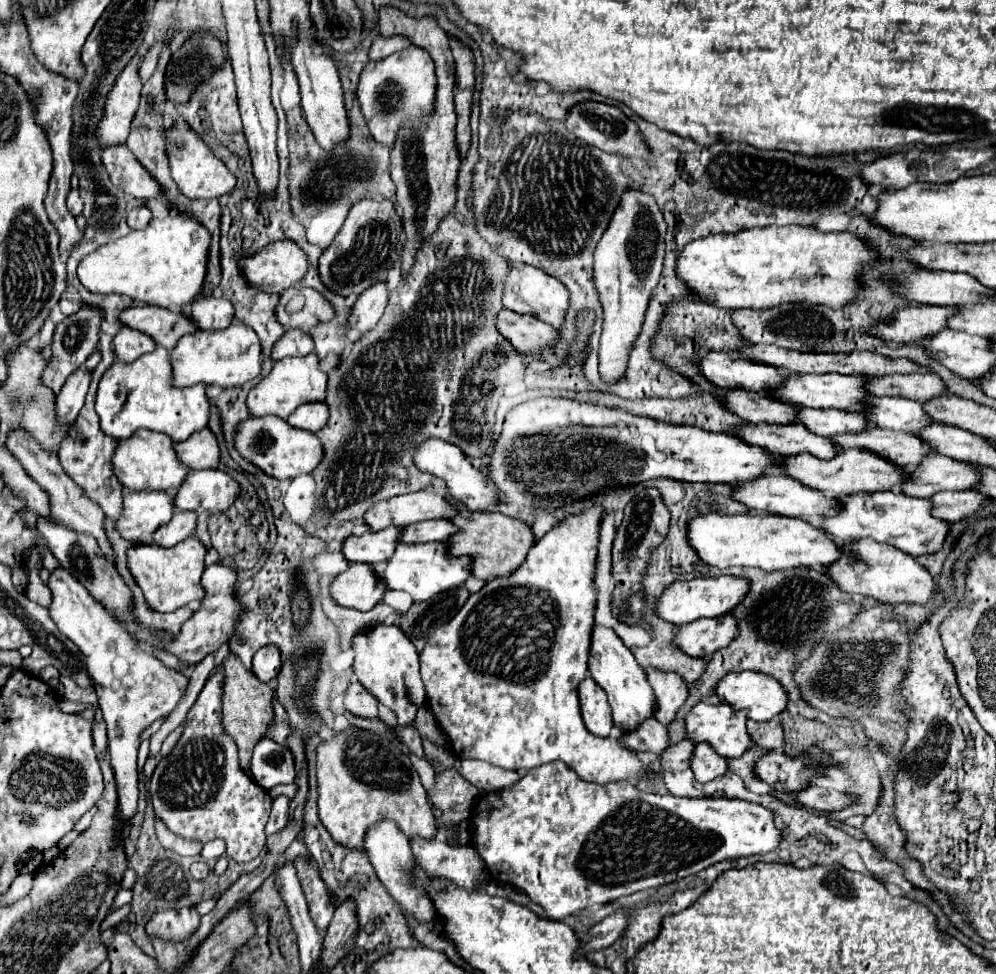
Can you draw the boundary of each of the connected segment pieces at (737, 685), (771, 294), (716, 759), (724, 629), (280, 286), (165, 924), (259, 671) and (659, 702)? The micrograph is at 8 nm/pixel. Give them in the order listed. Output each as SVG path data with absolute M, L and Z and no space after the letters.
M729 672L717 682L715 694L733 710L745 710L747 720L755 722L779 716L787 706L781 684L759 672Z
M769 226L693 240L677 256L675 272L691 294L725 310L759 310L787 302L841 308L855 296L857 272L873 258L875 252L849 232L823 234L811 226Z
M695 744L691 756L691 770L697 782L709 782L727 772L727 762L709 744Z
M731 614L721 618L701 618L681 626L673 646L693 658L709 658L719 648L727 646L737 632L737 622Z
M279 240L279 242L267 244L259 252L255 252L253 256L241 258L239 268L241 268L241 274L245 276L245 280L253 288L261 288L265 292L277 292L279 294L279 292L283 292L287 288L293 288L293 286L297 286L301 282L301 278L307 272L307 256L295 242Z
M195 908L181 910L161 910L149 918L145 924L145 932L149 936L157 936L171 942L181 942L189 934L193 934L199 926L199 914Z
M265 646L253 656L253 674L261 682L269 682L281 670L281 654L275 646Z
M647 668L645 674L655 692L653 718L657 718L661 724L669 724L675 718L675 712L679 710L679 706L687 698L687 684L675 672Z

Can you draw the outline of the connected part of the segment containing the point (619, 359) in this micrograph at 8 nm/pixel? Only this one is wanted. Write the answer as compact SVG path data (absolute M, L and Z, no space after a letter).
M627 190L621 196L621 204L615 210L609 228L595 250L595 286L605 312L601 350L599 350L599 372L605 382L617 382L623 378L631 346L641 332L645 308L653 288L659 282L663 254L665 254L667 224L653 196Z

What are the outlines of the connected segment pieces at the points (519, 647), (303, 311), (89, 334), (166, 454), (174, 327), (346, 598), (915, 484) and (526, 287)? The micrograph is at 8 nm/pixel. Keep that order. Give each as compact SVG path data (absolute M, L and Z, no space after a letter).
M595 506L557 524L529 550L525 564L521 564L517 572L491 580L479 592L471 594L457 616L433 632L425 650L419 654L427 704L449 736L457 758L477 758L515 772L561 760L573 768L577 776L597 784L619 780L637 782L645 776L647 768L639 762L635 752L627 750L615 738L593 736L585 728L579 712L577 684L589 674L589 636L597 602L593 576L601 512L603 510Z
M299 288L299 294L305 298L305 304L303 308L299 308L297 312L287 312L285 306L287 306L287 294L283 292L281 294L281 302L277 304L275 308L275 316L277 316L277 322L289 330L289 328L301 328L301 330L307 330L319 322L327 322L333 318L333 308L331 304L319 294L315 292L313 288Z
M83 304L83 308L81 308L77 314L67 316L61 324L57 324L55 336L53 336L53 344L51 344L51 358L49 358L49 364L45 366L45 372L41 374L41 384L45 384L47 388L51 388L55 396L57 396L57 392L63 388L65 380L67 380L79 366L83 366L85 360L95 352L97 340L99 340L101 322L103 322L101 310Z
M137 430L131 438L119 440L117 452L113 454L113 474L127 490L161 490L175 494L185 480L187 468L177 460L173 452L173 440L167 434Z
M137 304L137 306L125 308L121 312L119 320L127 328L149 334L155 340L155 344L159 344L167 350L175 348L177 340L183 334L197 330L185 314L171 312L171 310L159 308L159 306L147 306L147 304Z
M349 564L349 568L337 574L329 584L329 596L333 602L361 612L371 610L381 602L385 592L385 586L377 580L369 564Z
M931 454L909 470L909 480L901 484L901 492L917 498L929 498L941 490L971 490L979 482L973 464L951 460L941 454Z
M517 264L511 268L509 276L505 278L505 286L503 286L503 306L519 312L519 314L533 314L535 318L539 318L545 324L551 324L553 328L559 328L565 316L569 304L569 294L567 288L555 280L553 276L547 276L543 270L527 266L527 264Z

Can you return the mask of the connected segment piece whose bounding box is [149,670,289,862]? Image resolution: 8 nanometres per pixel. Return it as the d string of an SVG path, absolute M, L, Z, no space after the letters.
M215 670L215 674L207 680L197 702L187 714L179 742L155 766L155 772L149 780L149 792L153 798L155 816L171 832L183 838L201 840L203 844L213 838L223 838L229 844L227 846L229 858L233 858L235 862L249 862L263 850L265 834L270 836L285 828L289 820L289 798L277 796L271 808L271 796L241 770L237 748L225 746L231 744L233 740L225 734L221 726L223 687L221 678L223 678L221 672Z

